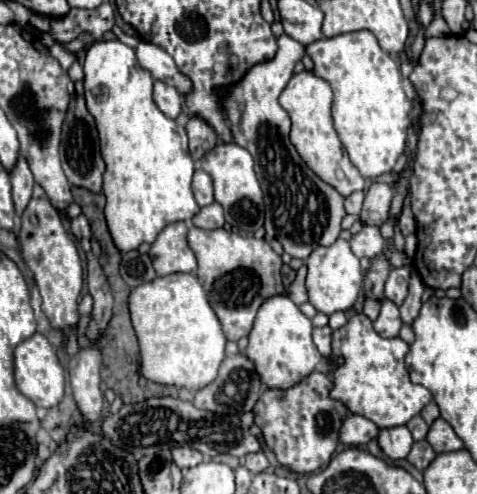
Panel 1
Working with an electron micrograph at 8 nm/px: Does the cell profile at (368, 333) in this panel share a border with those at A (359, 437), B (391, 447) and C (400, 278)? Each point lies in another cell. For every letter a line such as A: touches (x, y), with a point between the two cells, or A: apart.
A: touches (367, 419)
B: touches (393, 426)
C: apart

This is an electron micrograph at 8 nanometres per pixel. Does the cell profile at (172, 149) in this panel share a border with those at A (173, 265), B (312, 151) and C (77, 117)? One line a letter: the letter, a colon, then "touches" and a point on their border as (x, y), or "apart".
A: touches (168, 225)
B: apart
C: touches (98, 140)

